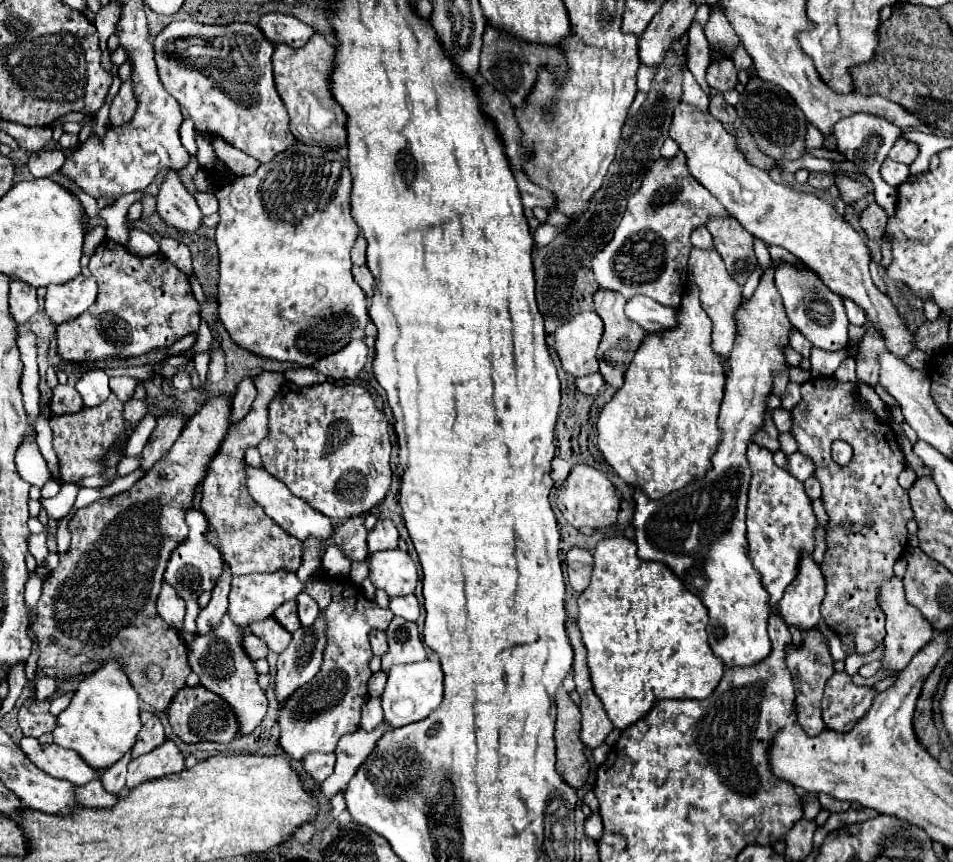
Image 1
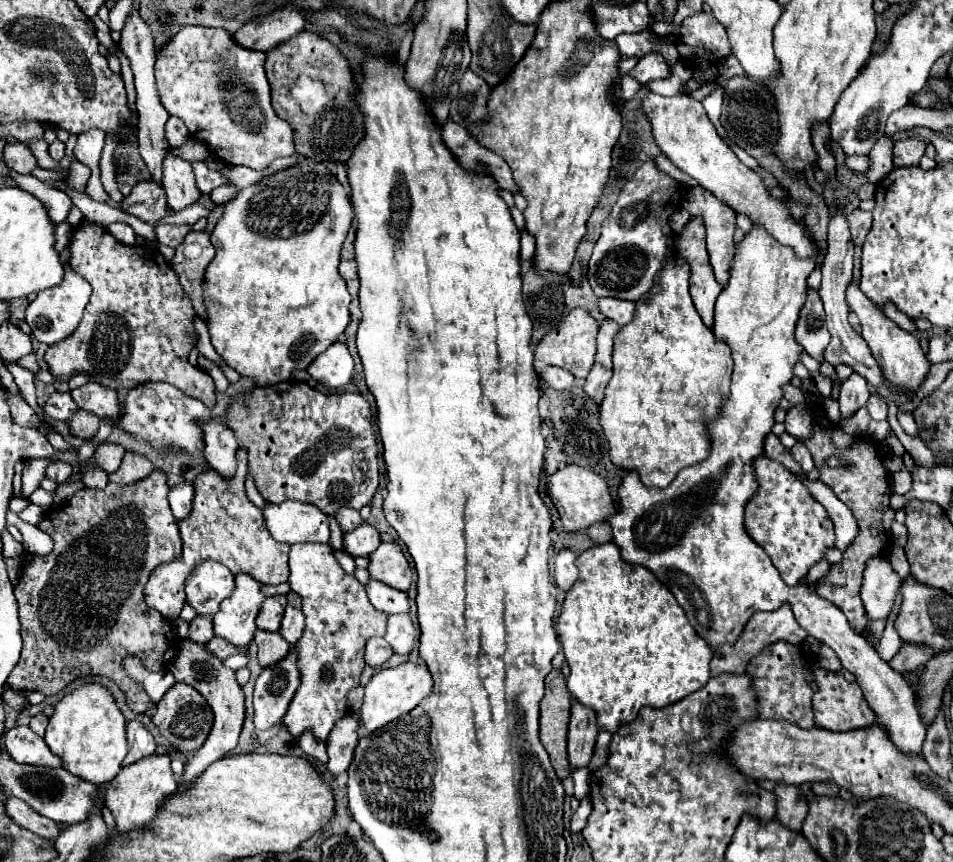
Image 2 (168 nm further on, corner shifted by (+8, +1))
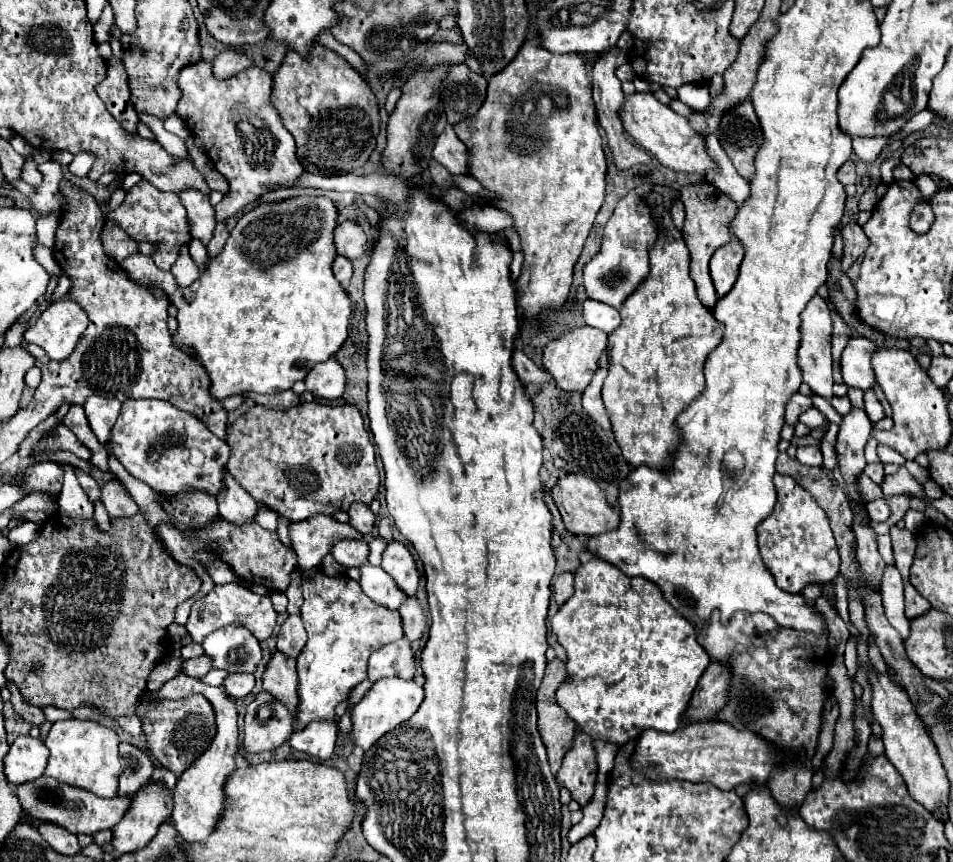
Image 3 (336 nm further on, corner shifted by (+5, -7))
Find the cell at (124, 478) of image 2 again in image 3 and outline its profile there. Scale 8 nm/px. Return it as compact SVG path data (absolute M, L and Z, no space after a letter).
M109 480L101 490L101 500L109 512L109 516L121 518L121 516L135 516L139 512L137 502L125 488L121 480Z

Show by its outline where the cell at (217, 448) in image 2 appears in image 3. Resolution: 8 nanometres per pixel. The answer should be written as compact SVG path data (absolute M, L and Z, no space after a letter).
M229 472L227 478L223 478L223 490L219 490L217 494L217 502L219 514L233 524L253 522L253 516L257 512L257 502L253 500L253 496L247 490L243 490L239 482L231 478Z

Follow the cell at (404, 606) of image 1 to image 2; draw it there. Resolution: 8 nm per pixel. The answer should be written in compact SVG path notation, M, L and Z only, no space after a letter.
M374 578L368 580L366 592L368 592L372 606L382 612L388 612L388 614L408 612L408 594L406 592L400 592L392 586L386 586L384 582L378 582Z

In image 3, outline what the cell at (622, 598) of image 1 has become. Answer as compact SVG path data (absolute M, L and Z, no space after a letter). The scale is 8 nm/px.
M591 558L589 562L585 562L585 564L581 564L577 568L577 572L575 572L575 594L553 616L551 630L557 636L559 644L567 650L567 672L569 672L569 676L561 684L561 688L557 690L557 702L559 702L559 706L579 724L579 728L583 732L587 732L595 740L607 740L607 742L613 742L613 744L619 744L619 746L623 746L631 738L637 738L647 728L661 730L661 732L675 732L681 726L683 714L685 714L685 710L689 706L691 694L693 694L693 690L695 690L695 686L697 686L703 670L707 670L707 666L711 662L711 658L705 652L705 648L697 642L695 628L685 618L681 618L675 612L675 608L663 598L663 592L659 590L657 584L653 584L647 578L641 578L641 576L629 578L621 570L617 570L617 566L611 566L609 562L603 562L601 558Z

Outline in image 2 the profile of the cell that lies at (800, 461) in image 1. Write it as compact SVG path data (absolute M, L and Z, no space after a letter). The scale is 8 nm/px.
M796 442L794 446L792 446L792 456L794 456L794 460L802 466L802 470L804 472L810 472L812 468L814 468L814 460L812 460L812 454L808 452L808 448L804 446L804 442Z

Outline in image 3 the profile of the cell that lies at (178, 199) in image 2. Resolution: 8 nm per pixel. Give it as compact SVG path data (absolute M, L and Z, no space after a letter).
M181 190L177 194L187 210L187 218L189 218L189 228L191 228L191 236L199 238L203 244L207 244L213 236L213 228L215 228L215 210L209 204L209 198L199 194L199 190Z

